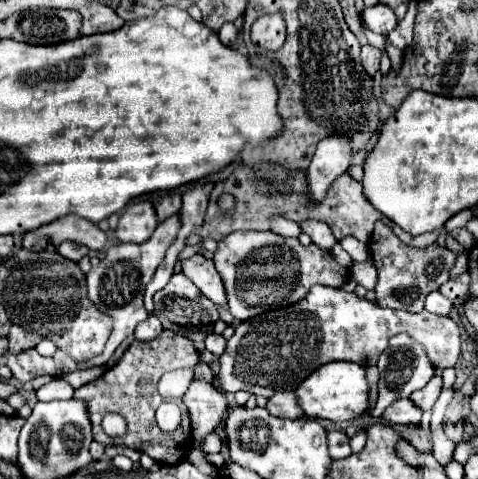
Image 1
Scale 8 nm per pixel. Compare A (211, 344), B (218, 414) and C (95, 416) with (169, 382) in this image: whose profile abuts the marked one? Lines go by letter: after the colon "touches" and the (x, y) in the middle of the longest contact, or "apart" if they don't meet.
A: apart
B: touches (186, 388)
C: touches (163, 374)

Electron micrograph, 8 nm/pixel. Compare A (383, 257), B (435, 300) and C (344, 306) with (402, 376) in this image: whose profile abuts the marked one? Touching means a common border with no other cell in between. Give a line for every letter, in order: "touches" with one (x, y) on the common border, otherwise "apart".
A: apart
B: apart
C: touches (417, 342)

